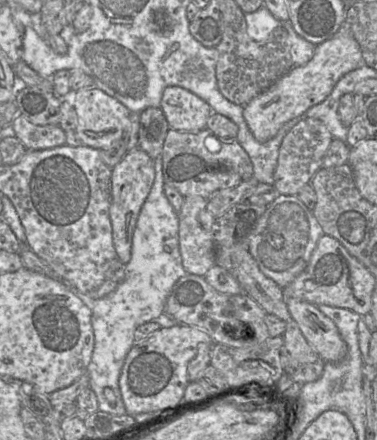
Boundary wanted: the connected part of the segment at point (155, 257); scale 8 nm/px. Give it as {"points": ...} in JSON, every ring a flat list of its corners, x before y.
{"points":[[161,156,153,159,155,180,146,198,134,229,131,258,125,264,125,277,116,289,96,300,91,324,94,349,87,368,89,387,98,400,98,409,113,415,125,415,119,389,119,377,125,358,135,343,134,332,142,324,155,321,165,312,169,292,175,282,188,274,183,267,179,248,179,217,163,187]]}

